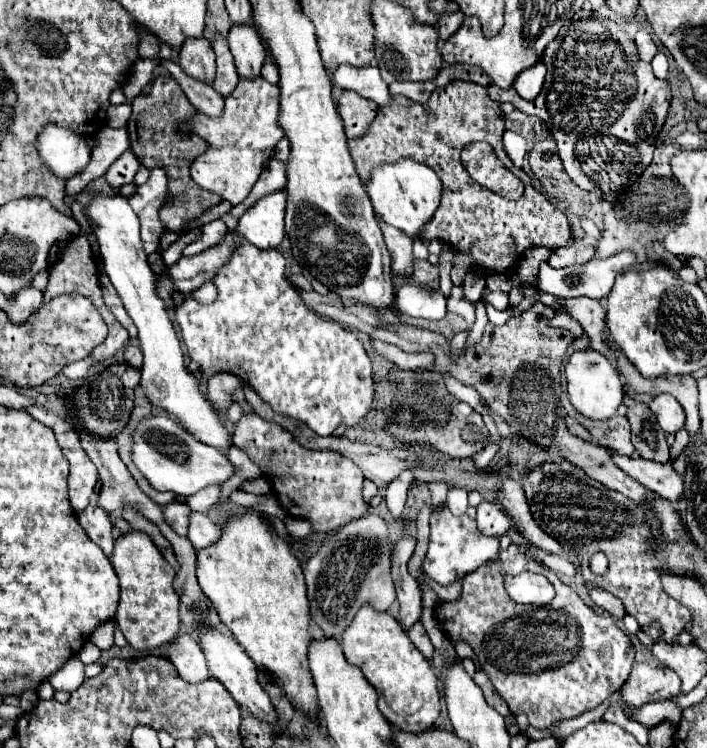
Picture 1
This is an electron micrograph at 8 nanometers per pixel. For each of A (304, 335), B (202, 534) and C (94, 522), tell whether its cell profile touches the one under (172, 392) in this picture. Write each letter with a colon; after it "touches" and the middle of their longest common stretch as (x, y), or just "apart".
A: touches (179, 337)
B: apart
C: apart

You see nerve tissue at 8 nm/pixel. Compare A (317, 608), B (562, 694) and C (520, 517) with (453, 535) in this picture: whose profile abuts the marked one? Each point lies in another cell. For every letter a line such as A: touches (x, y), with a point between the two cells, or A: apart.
A: apart
B: touches (482, 565)
C: apart

